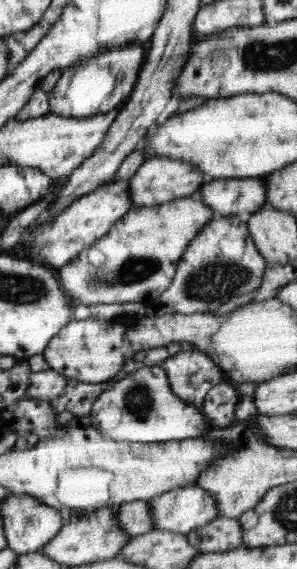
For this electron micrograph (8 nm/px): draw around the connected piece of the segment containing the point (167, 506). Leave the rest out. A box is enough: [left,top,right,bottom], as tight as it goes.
[148,485,220,535]

